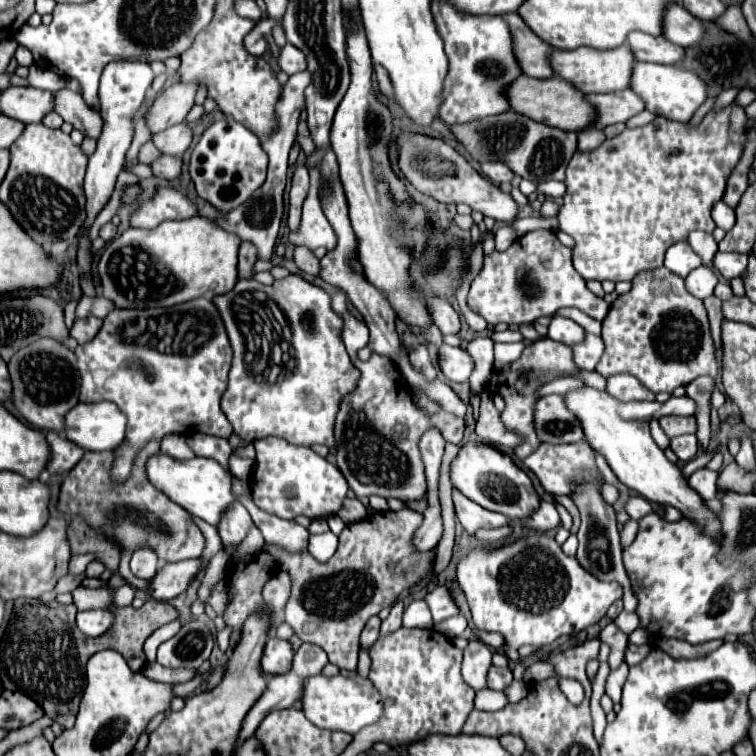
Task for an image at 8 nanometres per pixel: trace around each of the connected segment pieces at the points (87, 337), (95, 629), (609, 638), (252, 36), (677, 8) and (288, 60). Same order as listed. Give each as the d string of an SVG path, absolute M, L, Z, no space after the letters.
M97 317L79 319L71 327L71 337L77 339L77 343L87 343L87 341L91 341L91 337L95 337L95 333L99 329L101 329L101 319L97 319Z
M91 609L77 613L77 627L87 637L103 635L113 623L113 615L107 609Z
M611 621L611 623L607 623L607 625L601 629L599 639L611 647L609 667L611 667L611 669L619 667L619 663L623 663L623 653L625 653L625 647L627 647L627 635Z
M265 19L265 21L261 21L259 25L255 25L255 29L245 37L245 49L247 49L247 53L251 53L251 55L263 55L265 53L265 49L267 49L267 41L265 41L265 37L271 33L271 27L275 25L277 21L273 21L273 19Z
M671 5L667 9L667 33L665 37L681 47L697 45L705 35L705 25L701 19L693 17L681 5Z
M287 43L281 53L279 53L279 59L277 59L277 65L287 73L287 75L293 75L293 73L299 73L299 71L305 71L305 57L299 49L295 49L291 43Z

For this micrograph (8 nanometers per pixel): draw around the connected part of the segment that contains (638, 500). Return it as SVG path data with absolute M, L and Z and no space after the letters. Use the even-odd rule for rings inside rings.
M631 495L627 499L627 503L625 503L625 511L629 513L631 519L643 519L645 515L653 513L653 507L651 507L651 503L647 499L643 499L639 495Z

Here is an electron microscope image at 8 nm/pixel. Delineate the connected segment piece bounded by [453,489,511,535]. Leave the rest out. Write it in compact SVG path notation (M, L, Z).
M453 489L453 503L455 503L457 519L469 535L473 535L481 527L485 527L485 529L505 527L511 521L499 513L493 513L493 511L479 507L475 501L471 501L463 493L459 493L459 489Z

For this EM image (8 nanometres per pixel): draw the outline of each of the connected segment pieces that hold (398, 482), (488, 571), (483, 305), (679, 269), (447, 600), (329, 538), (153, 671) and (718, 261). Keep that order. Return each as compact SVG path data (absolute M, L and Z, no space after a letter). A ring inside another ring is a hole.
M337 291L331 295L331 309L343 319L341 341L351 357L351 363L361 371L357 387L347 393L335 417L335 445L337 445L337 467L345 475L349 487L355 491L359 499L367 499L371 495L393 497L401 501L419 501L425 497L425 467L419 451L419 441L429 429L439 429L443 437L449 437L451 443L461 443L465 423L463 419L451 417L449 413L429 415L421 407L415 405L411 397L411 387L387 361L387 357L373 353L367 361L361 361L357 353L369 341L369 329L365 321L355 319L347 309L347 295Z
M545 531L493 549L479 545L459 559L455 575L469 601L475 629L501 633L509 653L517 653L523 645L551 645L561 635L577 635L597 623L609 605L623 597L619 583L591 577Z
M547 229L531 231L515 239L509 249L485 255L479 275L471 281L469 307L483 315L491 327L497 323L533 323L539 317L555 315L563 307L577 307L597 321L603 321L609 311L605 299L595 297L575 271L571 249L561 245L557 235Z
M679 241L673 243L667 253L665 253L665 267L673 273L677 273L679 277L687 277L691 269L703 265L701 257L691 249L691 245L687 245L687 241Z
M439 585L439 587L435 587L431 593L427 593L425 601L427 601L429 609L431 609L433 621L443 621L443 619L453 617L453 615L459 613L457 605L455 605L453 599L451 599L449 589L443 587L443 585Z
M331 531L321 535L311 535L307 549L317 561L327 561L337 549L337 535L333 535Z
M145 663L145 667L141 669L141 673L157 683L169 683L169 685L175 685L175 683L185 683L189 681L195 671L189 671L189 669L167 669L167 667L161 667L159 663Z
M719 251L715 255L713 263L715 263L715 267L719 269L719 273L725 279L735 279L735 277L741 277L747 271L749 257L747 255L741 255L741 253L721 253Z

